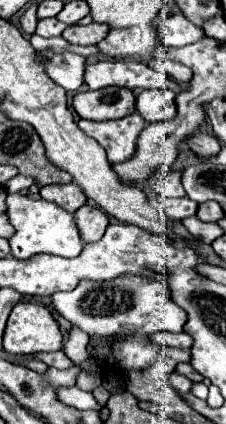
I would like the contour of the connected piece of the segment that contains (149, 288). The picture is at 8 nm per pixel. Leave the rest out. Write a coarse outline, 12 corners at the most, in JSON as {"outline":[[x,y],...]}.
{"outline":[[121,276],[55,292],[89,336],[181,332],[163,280]]}

